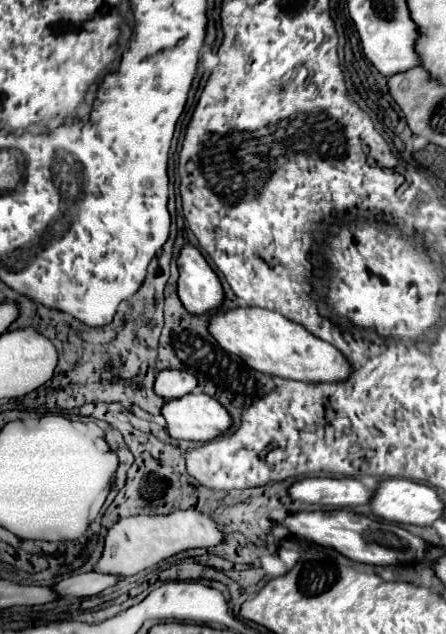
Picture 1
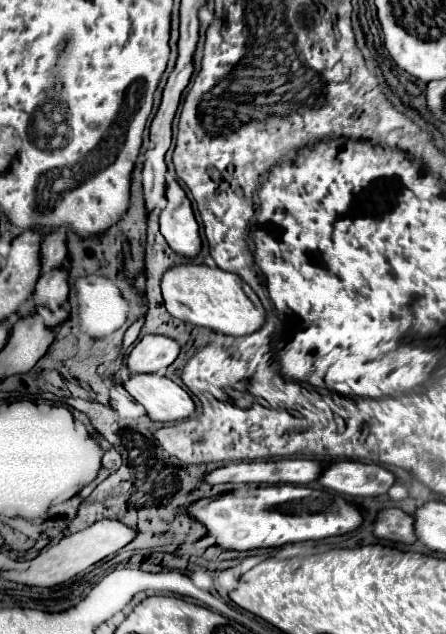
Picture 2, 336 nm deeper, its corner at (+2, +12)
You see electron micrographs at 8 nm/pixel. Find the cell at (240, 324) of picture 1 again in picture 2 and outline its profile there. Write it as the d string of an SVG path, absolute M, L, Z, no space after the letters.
M179 264L169 268L163 274L161 290L165 308L171 316L227 336L237 338L253 334L265 324L267 318L261 300L249 288L249 284L245 284L237 274L229 274L219 268L209 268L205 264Z

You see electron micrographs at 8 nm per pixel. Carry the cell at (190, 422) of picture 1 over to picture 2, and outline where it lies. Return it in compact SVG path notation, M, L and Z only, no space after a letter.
M135 374L125 382L125 388L139 404L145 406L149 418L155 422L179 422L195 412L195 402L189 392L163 374Z

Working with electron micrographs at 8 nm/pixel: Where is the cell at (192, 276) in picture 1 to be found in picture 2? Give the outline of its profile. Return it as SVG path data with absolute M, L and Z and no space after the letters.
M169 182L167 184L167 200L169 204L163 208L161 212L161 234L167 240L169 248L173 248L173 252L177 252L183 258L195 258L201 252L201 236L199 236L199 224L193 216L191 210L191 202L185 196L183 188L177 182Z

